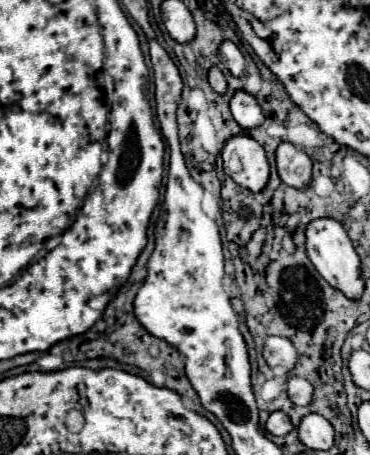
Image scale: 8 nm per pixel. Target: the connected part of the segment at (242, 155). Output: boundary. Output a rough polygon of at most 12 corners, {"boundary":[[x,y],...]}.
{"boundary":[[246,134],[222,150],[224,172],[262,192],[270,180],[264,148]]}

